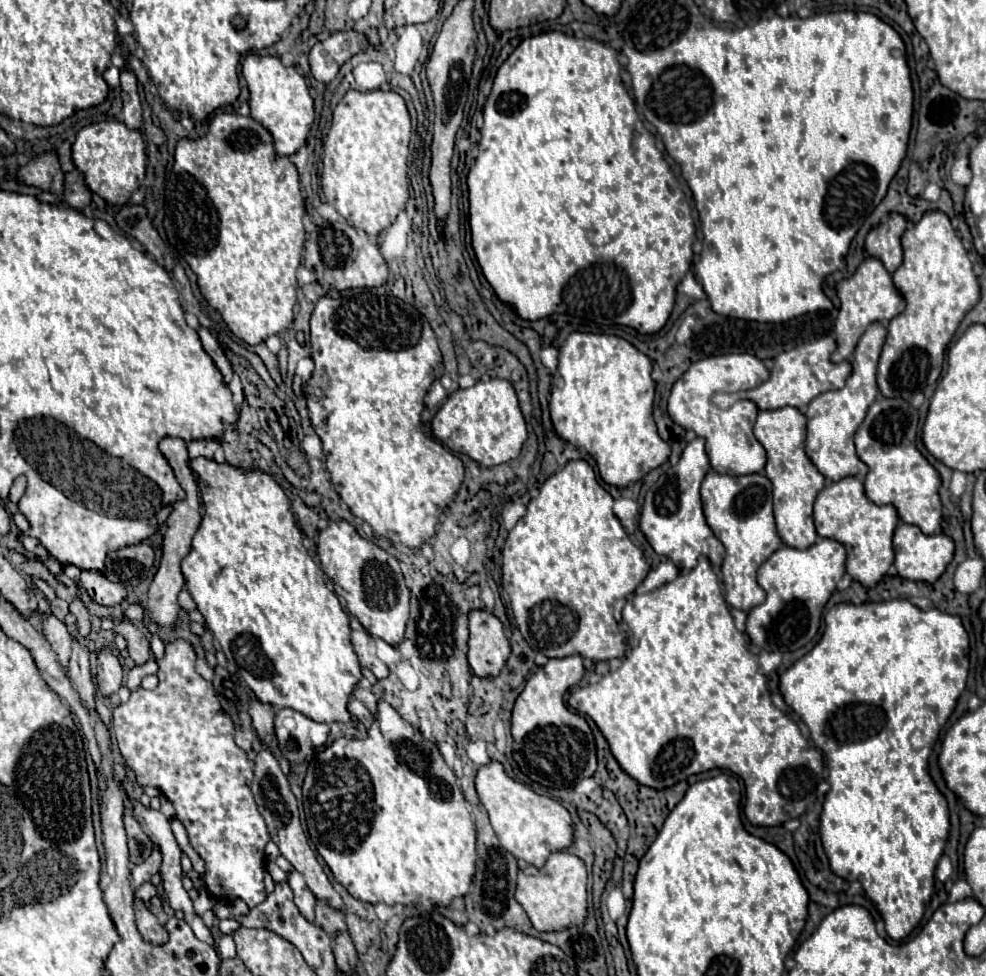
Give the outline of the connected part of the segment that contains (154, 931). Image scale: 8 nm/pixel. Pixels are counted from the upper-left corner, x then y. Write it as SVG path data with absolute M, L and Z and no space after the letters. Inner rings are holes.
M135 901L135 919L137 919L137 927L141 937L145 937L145 941L153 941L153 945L161 945L161 941L165 941L165 929L159 925L157 917L153 915L151 909L145 907L143 901Z

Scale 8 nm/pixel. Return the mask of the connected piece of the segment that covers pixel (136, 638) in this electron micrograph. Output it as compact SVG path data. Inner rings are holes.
M121 619L121 621L115 625L115 633L119 633L119 635L125 637L129 657L131 657L137 665L143 665L145 661L151 659L151 647L149 647L147 637L145 637L145 635L141 633L141 629L135 627L131 621Z

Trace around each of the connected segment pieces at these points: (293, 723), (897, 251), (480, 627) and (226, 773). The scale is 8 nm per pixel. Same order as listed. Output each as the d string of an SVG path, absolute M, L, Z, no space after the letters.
M277 709L275 735L281 745L279 749L287 757L287 761L301 763L303 759L311 757L317 747L325 745L329 725L315 723L313 719L293 709Z
M891 213L887 219L883 219L877 227L873 227L865 239L865 251L871 257L881 259L885 269L893 273L901 261L903 261L903 251L901 251L901 241L899 241L899 229L901 235L905 231L907 219L899 213Z
M485 609L469 611L469 643L467 645L469 645L469 651L467 651L469 667L479 677L497 675L511 653L501 621Z
M175 639L165 645L165 655L157 659L159 663L159 685L153 691L135 689L141 693L141 711L137 703L123 703L113 709L113 735L117 739L119 751L129 769L133 769L135 779L141 787L157 787L175 807L175 817L187 829L189 845L203 857L207 869L203 881L209 893L217 899L239 897L249 909L265 901L265 845L269 841L267 825L257 805L249 783L253 779L253 763L247 759L245 751L233 741L235 725L221 709L211 681L205 681L195 671L195 651L185 639Z

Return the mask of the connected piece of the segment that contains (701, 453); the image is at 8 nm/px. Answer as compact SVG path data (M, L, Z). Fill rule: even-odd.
M697 437L683 449L679 463L671 467L665 475L661 475L657 483L647 491L641 507L639 529L643 531L645 539L649 541L649 545L657 555L665 555L667 559L671 559L681 573L693 569L693 565L697 565L697 559L701 555L705 555L709 563L717 569L725 555L723 543L713 535L713 531L705 523L703 509L701 509L699 485L707 471L709 465L707 465L705 441Z

